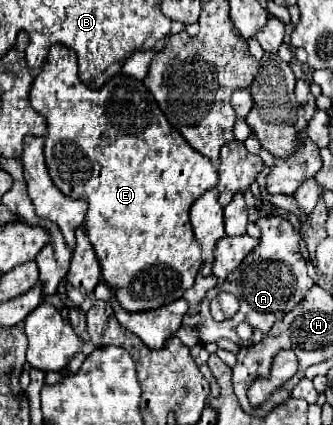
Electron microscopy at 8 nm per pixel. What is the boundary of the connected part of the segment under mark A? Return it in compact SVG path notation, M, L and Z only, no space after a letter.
M277 215L261 217L257 221L257 225L261 227L261 241L259 241L257 249L253 249L243 259L241 267L237 271L233 271L233 275L229 275L229 279L223 285L219 285L207 293L207 299L213 299L219 291L233 293L239 299L241 309L237 311L235 317L219 321L219 323L215 319L211 319L209 311L205 311L201 315L201 323L197 325L201 343L211 343L211 341L219 341L221 337L227 337L227 339L235 341L237 345L243 345L243 341L235 333L235 327L243 321L247 321L253 327L253 335L249 339L249 343L259 343L263 339L263 335L273 327L273 323L277 319L281 319L281 315L285 315L285 311L291 311L297 303L301 303L305 293L313 287L313 279L307 275L307 263L299 255L301 239L295 233L293 225L287 219L277 217Z

